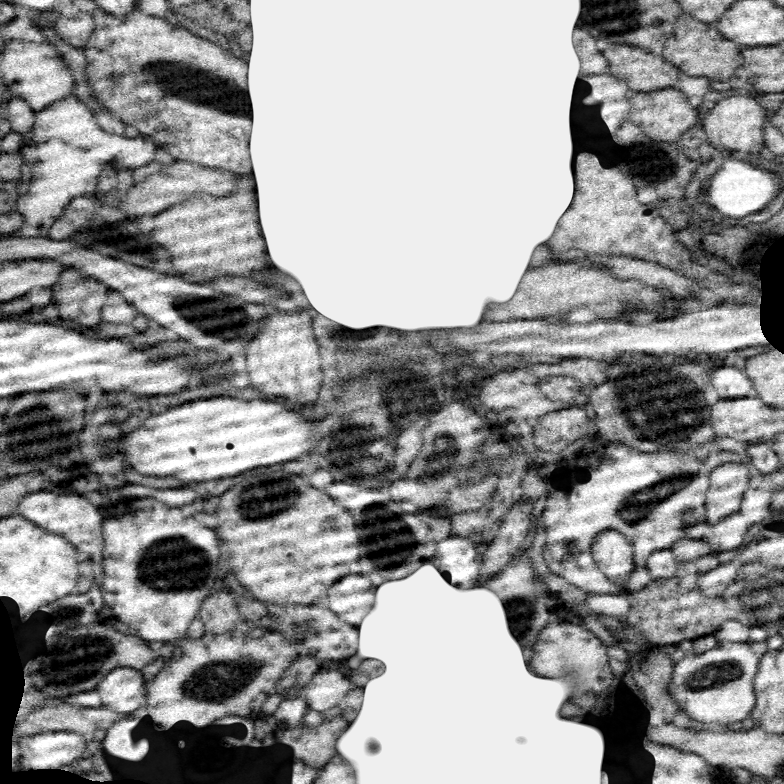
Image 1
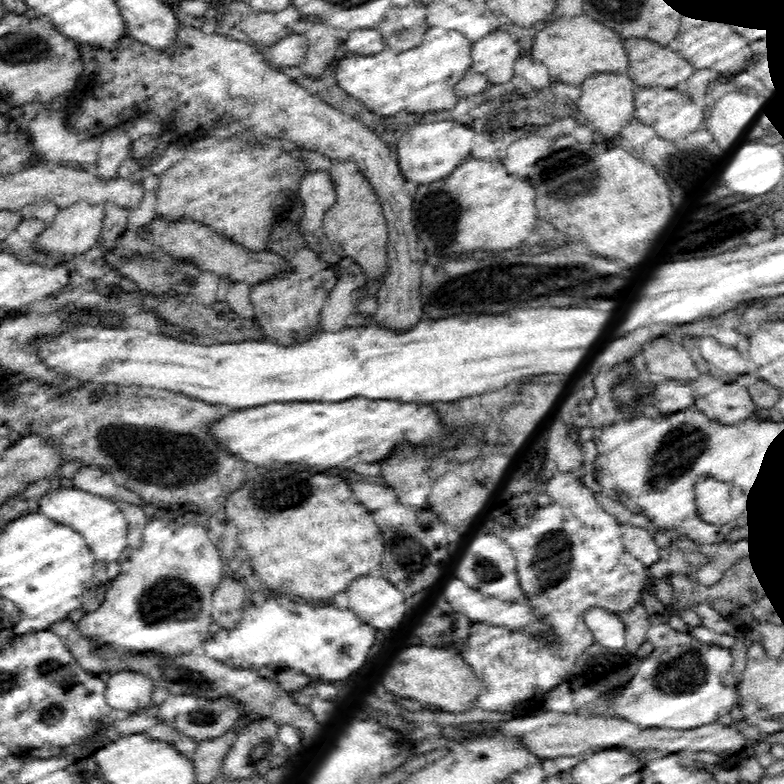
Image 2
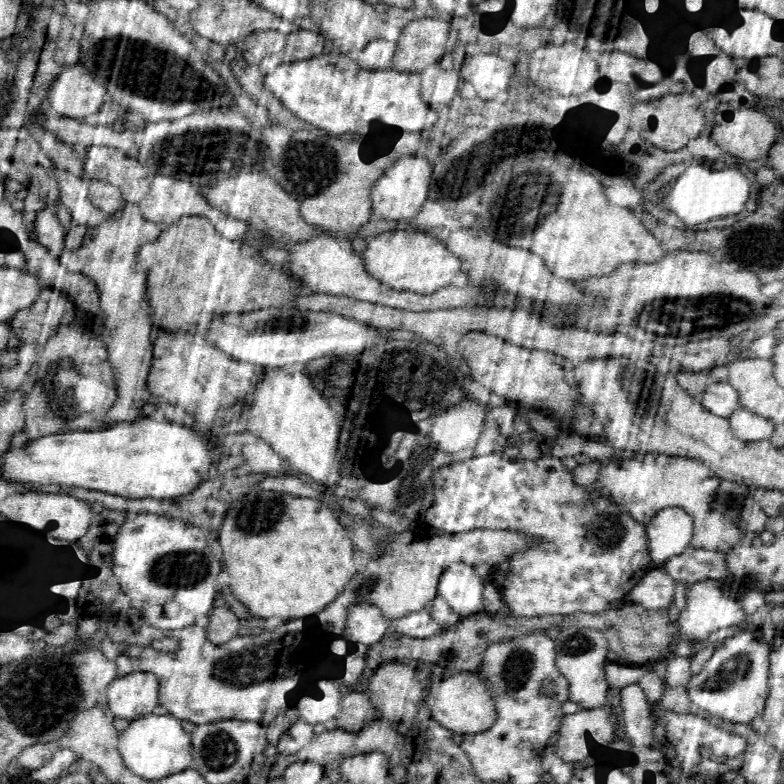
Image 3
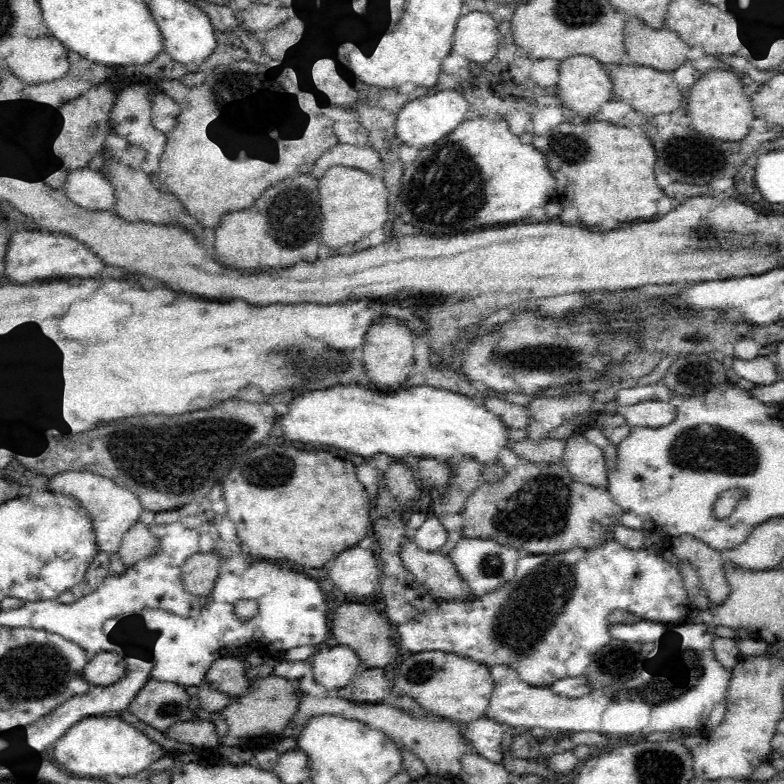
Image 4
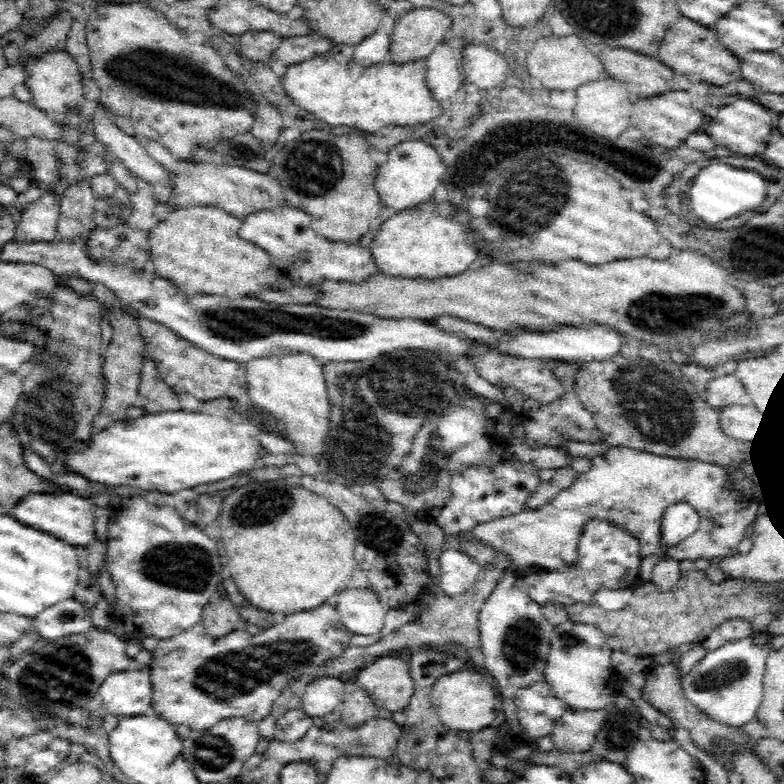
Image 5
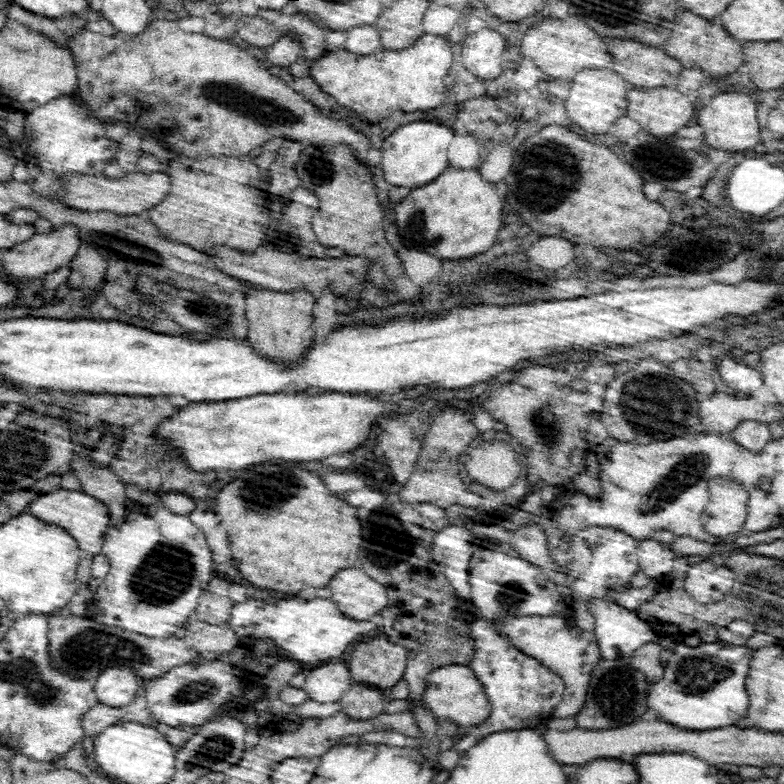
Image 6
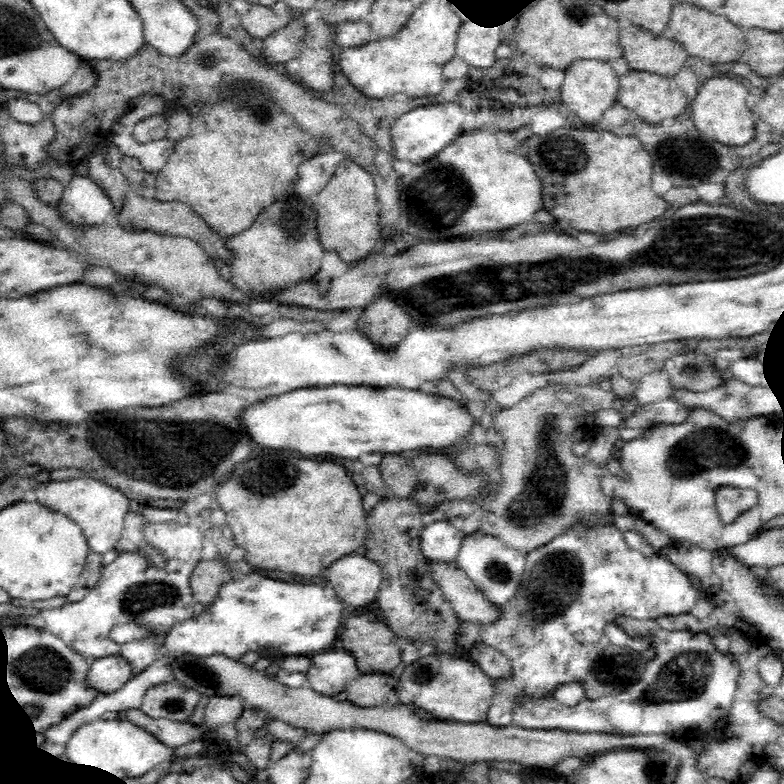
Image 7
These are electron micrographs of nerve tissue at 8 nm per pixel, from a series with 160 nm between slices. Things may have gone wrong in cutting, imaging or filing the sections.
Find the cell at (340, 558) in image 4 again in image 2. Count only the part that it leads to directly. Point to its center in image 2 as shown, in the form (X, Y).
(374, 599)

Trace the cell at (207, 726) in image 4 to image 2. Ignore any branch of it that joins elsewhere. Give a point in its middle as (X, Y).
(139, 724)

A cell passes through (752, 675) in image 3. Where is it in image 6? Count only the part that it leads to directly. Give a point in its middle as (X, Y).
(703, 688)

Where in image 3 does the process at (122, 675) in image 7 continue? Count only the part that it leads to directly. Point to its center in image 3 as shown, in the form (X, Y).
(136, 696)

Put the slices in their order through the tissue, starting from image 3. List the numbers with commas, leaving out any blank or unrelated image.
3, 5, 1, 6, 2, 7, 4

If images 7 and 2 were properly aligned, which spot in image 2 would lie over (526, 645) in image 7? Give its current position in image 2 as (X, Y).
(513, 636)

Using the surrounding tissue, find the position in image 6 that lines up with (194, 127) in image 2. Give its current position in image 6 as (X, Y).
(189, 124)

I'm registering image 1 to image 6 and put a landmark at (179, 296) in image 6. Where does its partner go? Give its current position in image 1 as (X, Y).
(179, 296)

